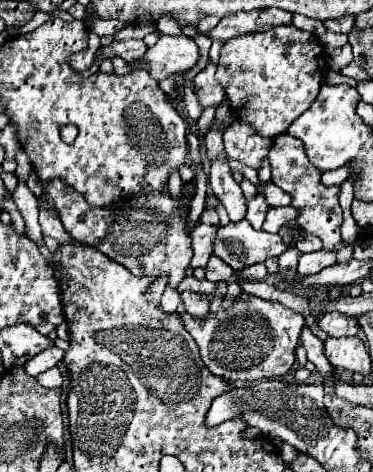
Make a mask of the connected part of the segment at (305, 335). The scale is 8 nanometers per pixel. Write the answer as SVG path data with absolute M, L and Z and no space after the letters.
M303 327L303 333L301 333L301 345L307 349L307 359L311 363L315 363L317 371L321 375L325 375L325 381L333 379L333 367L329 365L325 353L323 353L323 341L317 339L309 327Z

